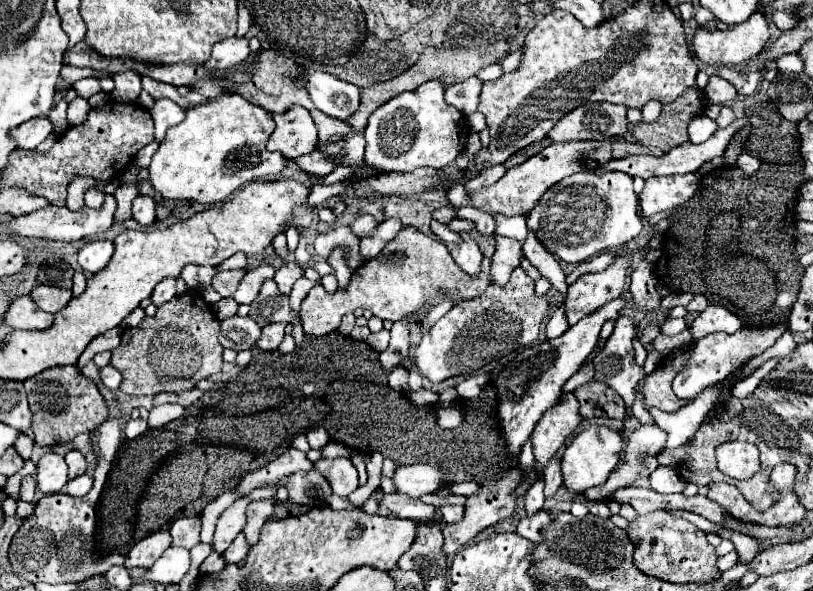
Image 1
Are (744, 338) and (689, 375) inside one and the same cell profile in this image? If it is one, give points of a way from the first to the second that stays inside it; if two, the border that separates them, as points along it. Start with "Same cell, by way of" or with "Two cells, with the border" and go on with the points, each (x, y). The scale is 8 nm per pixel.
Same cell, by way of (694, 373)

